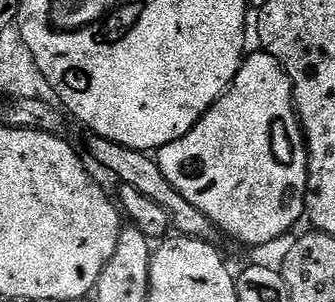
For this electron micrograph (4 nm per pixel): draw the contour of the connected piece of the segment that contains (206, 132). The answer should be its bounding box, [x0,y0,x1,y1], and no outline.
[154,49,308,247]

